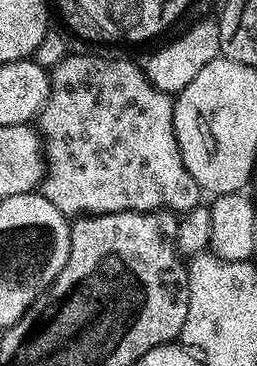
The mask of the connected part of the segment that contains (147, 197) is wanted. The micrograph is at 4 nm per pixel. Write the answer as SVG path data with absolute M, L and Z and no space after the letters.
M69 53L56 67L50 68L51 92L45 105L37 116L37 130L43 141L45 156L45 174L41 184L41 194L53 205L57 205L59 212L68 217L80 215L104 215L121 211L174 211L182 213L200 206L201 192L197 181L193 181L189 169L185 169L185 161L181 161L181 149L177 145L177 137L173 129L174 98L170 94L157 89L147 79L144 68L138 63L130 63L127 59L106 59L103 55L75 55Z

